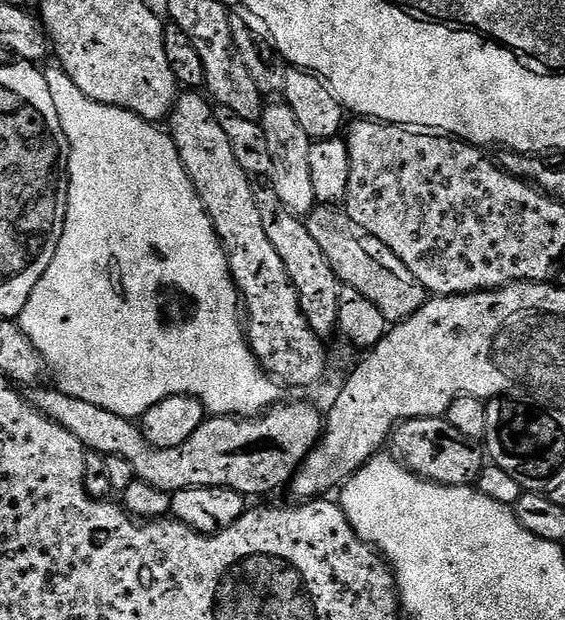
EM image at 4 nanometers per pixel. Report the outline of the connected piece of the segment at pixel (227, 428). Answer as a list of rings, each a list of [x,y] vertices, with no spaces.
[[[39,384],[28,394],[28,401],[39,412],[62,428],[68,428],[87,451],[128,460],[135,478],[170,495],[184,488],[224,488],[251,496],[289,487],[294,474],[324,433],[323,411],[306,402],[283,401],[252,418],[207,417],[184,444],[177,448],[156,448],[143,436],[137,421],[116,416],[116,412],[108,412],[108,408],[96,408],[96,404],[88,404],[88,400],[68,396],[65,389],[53,390],[46,385]]]

